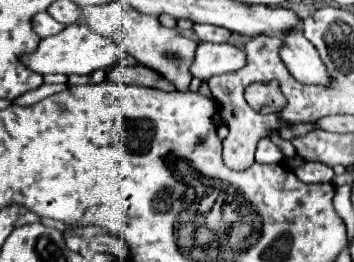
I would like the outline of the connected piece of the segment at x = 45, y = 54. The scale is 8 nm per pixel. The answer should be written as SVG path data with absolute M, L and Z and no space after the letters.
M80 24L80 26L68 26L66 30L62 30L56 36L48 36L40 40L38 50L32 56L24 56L24 64L28 68L32 68L38 74L92 74L94 70L102 68L106 70L108 66L116 66L118 60L124 56L126 52L120 50L120 46L116 46L114 42L108 42L108 38L88 30L88 26Z

